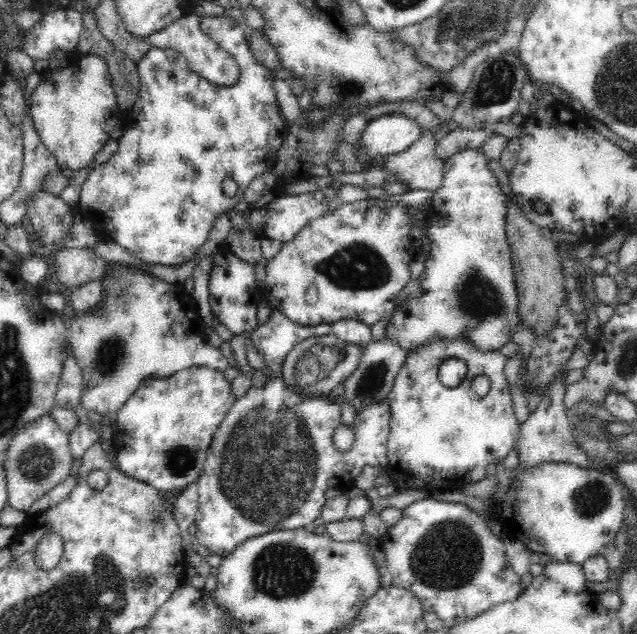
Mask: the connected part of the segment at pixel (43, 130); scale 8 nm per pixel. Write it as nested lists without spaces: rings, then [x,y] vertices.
[[[75,52],[70,54],[69,58],[69,66],[65,69],[41,74],[42,81],[28,103],[30,116],[41,143],[45,145],[50,154],[54,154],[60,168],[71,169],[74,173],[83,168],[89,168],[89,173],[92,173],[96,169],[96,167],[91,168],[95,156],[107,145],[110,133],[121,124],[123,114],[117,104],[107,61],[99,55],[82,55]]]

